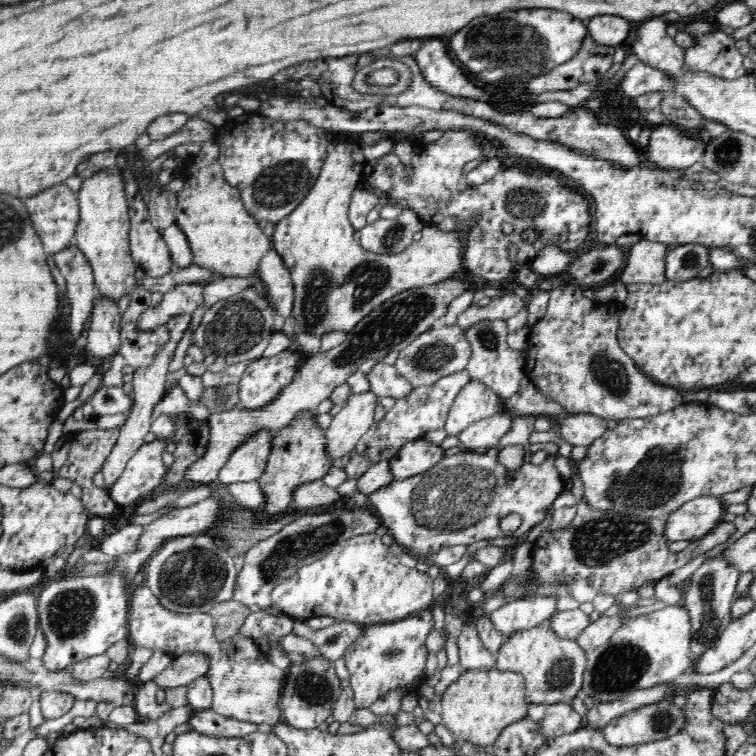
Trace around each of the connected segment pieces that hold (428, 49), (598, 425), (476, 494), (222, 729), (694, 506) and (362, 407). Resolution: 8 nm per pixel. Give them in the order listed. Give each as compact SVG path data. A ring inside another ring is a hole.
M424 40L413 58L433 87L453 97L481 99L482 89L470 81L448 52L449 47L442 40Z
M567 414L562 416L559 434L575 446L590 446L607 430L608 420L588 414Z
M534 415L516 417L510 426L510 430L508 430L508 434L502 436L499 443L485 453L477 454L471 451L462 451L444 457L442 461L425 473L411 476L411 478L402 481L393 481L390 485L368 495L366 508L378 516L380 523L386 526L394 541L402 544L406 551L415 558L436 554L446 546L458 546L458 544L468 546L480 540L502 538L506 535L500 529L500 520L508 514L514 514L514 512L520 514L522 522L518 529L508 536L514 536L518 539L520 536L527 535L534 526L544 520L544 516L551 509L556 499L560 494L563 494L565 482L556 468L552 456L549 456L540 465L524 464L514 480L509 480L506 474L508 469L500 463L498 452L506 446L522 446L524 456L529 459L535 448L528 439L532 432L535 432L537 417Z
M211 708L192 712L187 721L191 730L218 738L240 738L258 731L258 725L222 716Z
M718 497L696 498L682 504L666 517L664 535L669 542L700 540L724 520L725 510Z
M371 391L350 395L342 410L336 416L333 416L330 427L325 430L326 452L329 458L336 460L336 458L342 458L342 456L346 456L354 450L357 442L374 424L374 413L378 400L379 398Z

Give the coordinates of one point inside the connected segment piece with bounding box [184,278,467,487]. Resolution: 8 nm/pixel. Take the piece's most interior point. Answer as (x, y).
(394, 325)

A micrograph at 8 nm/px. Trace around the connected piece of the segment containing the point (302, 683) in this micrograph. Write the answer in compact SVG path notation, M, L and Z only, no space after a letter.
M322 656L291 664L286 670L285 683L280 697L282 721L298 730L316 729L332 714L334 703L342 692L341 680L332 661Z

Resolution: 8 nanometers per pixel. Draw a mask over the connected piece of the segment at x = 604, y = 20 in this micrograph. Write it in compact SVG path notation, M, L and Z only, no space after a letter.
M596 16L587 27L589 35L602 46L623 45L630 34L630 22L620 16Z

